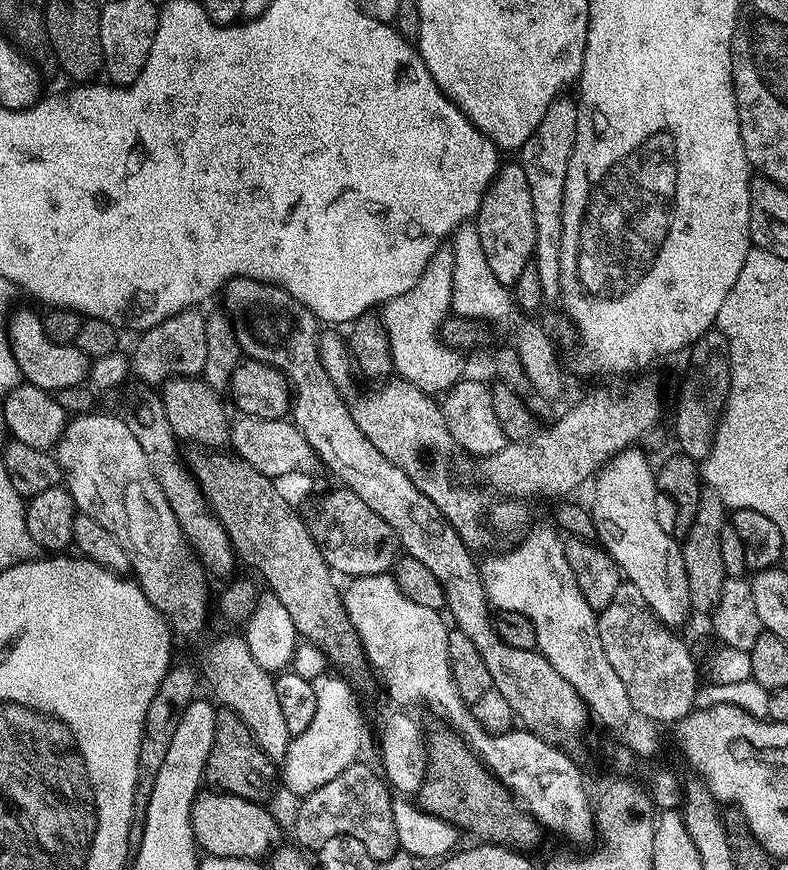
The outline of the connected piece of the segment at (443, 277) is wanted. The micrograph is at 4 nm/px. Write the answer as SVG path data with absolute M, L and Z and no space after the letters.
M437 248L422 278L418 278L418 282L406 290L406 294L388 301L382 308L382 323L388 335L388 349L392 352L395 375L429 394L447 392L465 375L465 357L441 337L441 328L453 311L454 270L455 256L452 248Z

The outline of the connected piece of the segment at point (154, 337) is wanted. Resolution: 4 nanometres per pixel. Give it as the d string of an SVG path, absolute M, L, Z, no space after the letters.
M195 307L176 312L139 337L136 353L131 353L134 376L148 384L163 385L174 376L199 377L206 366L206 316Z

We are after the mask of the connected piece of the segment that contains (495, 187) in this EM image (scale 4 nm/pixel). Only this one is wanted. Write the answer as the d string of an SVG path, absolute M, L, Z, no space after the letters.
M518 162L507 164L492 179L474 227L481 238L486 260L494 277L502 284L512 286L519 279L522 270L526 270L533 263L536 254L536 227L534 201L530 198L524 168Z

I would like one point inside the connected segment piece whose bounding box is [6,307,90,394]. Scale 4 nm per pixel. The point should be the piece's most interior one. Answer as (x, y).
(52, 367)

